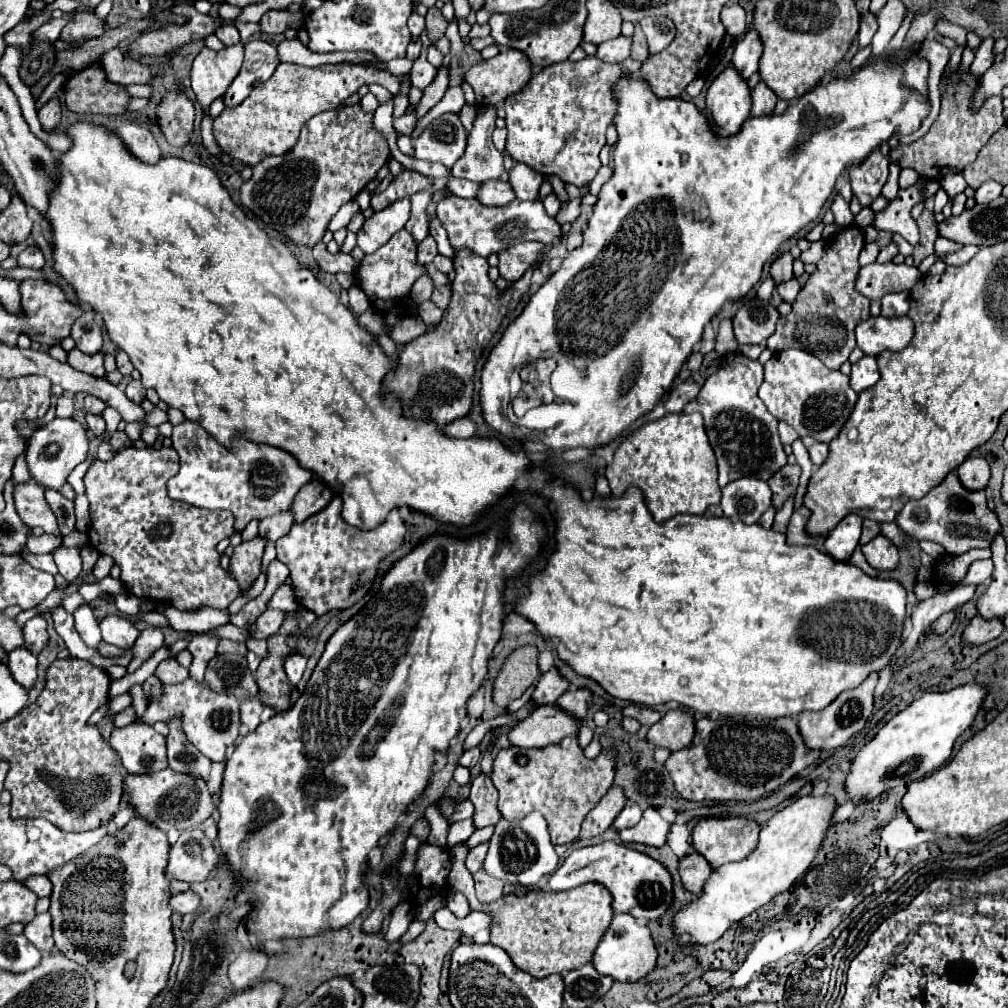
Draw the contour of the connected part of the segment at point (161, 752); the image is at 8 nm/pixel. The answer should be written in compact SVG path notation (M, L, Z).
M131 723L123 729L113 729L111 737L109 737L109 745L119 753L121 765L129 771L129 773L155 773L167 767L167 755L165 755L165 737L159 735L153 727L145 725L145 723Z

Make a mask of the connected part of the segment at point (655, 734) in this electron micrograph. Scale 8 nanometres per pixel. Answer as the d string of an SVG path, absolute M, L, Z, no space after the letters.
M673 709L665 713L665 717L651 725L647 733L647 741L655 747L667 747L669 751L679 751L693 741L695 735L695 719L687 711Z

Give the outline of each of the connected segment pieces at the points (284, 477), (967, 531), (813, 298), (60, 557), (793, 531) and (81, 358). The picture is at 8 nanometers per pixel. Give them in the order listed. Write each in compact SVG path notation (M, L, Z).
M183 421L173 427L171 441L181 457L181 469L167 481L167 495L195 507L231 511L235 517L235 533L241 533L253 519L261 521L287 511L297 491L313 479L313 473L303 469L297 459L283 449L243 439L235 439L233 449L225 449L193 421Z
M949 473L935 489L931 489L923 499L909 501L895 523L913 539L933 541L945 547L951 555L961 555L973 547L991 547L995 535L1003 533L1003 527L997 515L987 507L985 491L969 491L965 489L955 473Z
M857 225L843 227L839 235L829 239L825 255L817 261L817 269L809 275L807 283L793 301L789 315L779 317L777 331L767 339L769 351L803 349L817 355L829 369L839 369L855 349L855 325L869 317L869 299L855 291L855 279L859 275L859 253L865 245L863 229Z
M59 547L55 553L55 563L59 567L59 573L63 575L63 579L67 583L75 583L83 571L81 567L81 555L77 549L65 549L65 547Z
M799 507L799 509L793 511L791 521L787 525L787 531L785 531L787 543L791 543L791 545L817 545L817 543L823 543L823 537L809 537L805 533L805 523L807 523L809 515L811 513L805 507Z
M71 349L67 353L67 363L83 373L95 375L95 377L105 377L105 367L103 367L103 353L97 355L85 355L79 349Z

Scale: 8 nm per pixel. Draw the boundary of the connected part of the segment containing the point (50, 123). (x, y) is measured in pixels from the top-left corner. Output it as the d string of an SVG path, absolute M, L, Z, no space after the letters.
M53 97L47 105L43 105L43 109L37 113L39 115L39 121L41 121L41 127L43 131L51 133L59 121L61 121L61 107L59 107L59 99Z

